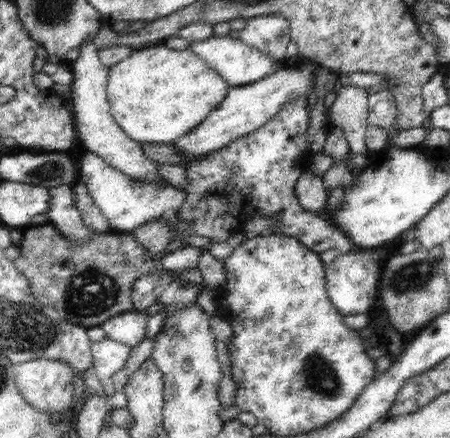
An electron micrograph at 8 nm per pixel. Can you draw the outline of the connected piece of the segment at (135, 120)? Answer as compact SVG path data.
M163 43L133 50L125 59L109 68L107 97L115 122L135 141L173 144L195 129L225 99L230 85L190 48L175 50Z

